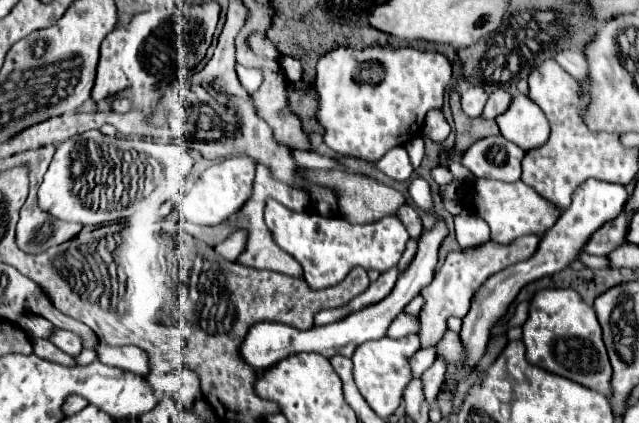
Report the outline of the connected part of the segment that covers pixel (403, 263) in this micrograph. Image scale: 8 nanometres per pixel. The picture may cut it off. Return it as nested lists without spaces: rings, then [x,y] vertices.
[[[420,238],[417,240],[410,239],[407,242],[405,251],[397,265],[399,268],[399,272],[403,272],[403,270],[405,270],[405,268],[407,268],[407,266],[411,263],[411,260],[413,260],[417,252],[417,246],[418,246],[419,240]]]

